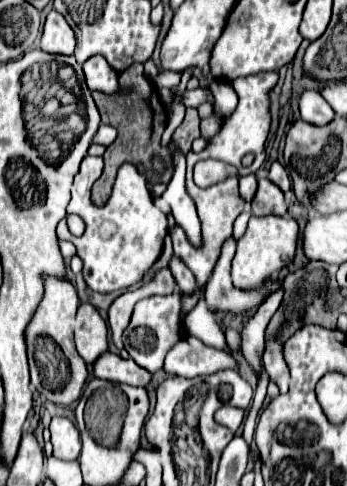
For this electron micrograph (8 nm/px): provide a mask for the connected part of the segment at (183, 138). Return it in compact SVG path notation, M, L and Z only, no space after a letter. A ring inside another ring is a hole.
M186 109L186 117L184 121L180 123L180 127L174 131L172 139L180 145L180 149L186 153L190 151L190 145L192 141L200 137L200 117L196 113L196 109Z

